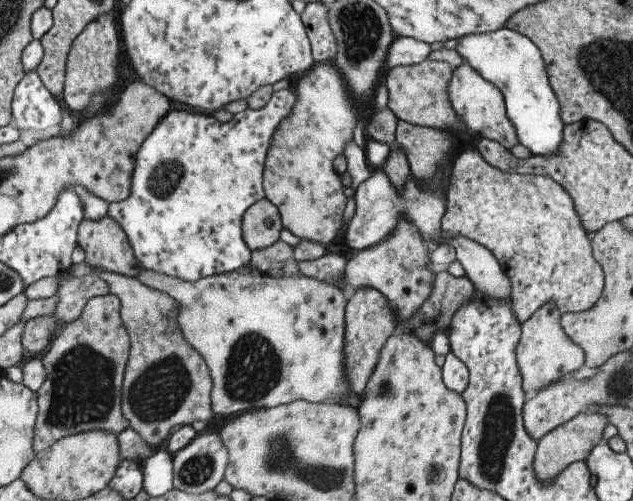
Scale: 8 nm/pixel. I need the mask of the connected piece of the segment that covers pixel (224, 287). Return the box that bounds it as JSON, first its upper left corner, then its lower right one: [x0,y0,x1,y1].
[137,265,362,415]

